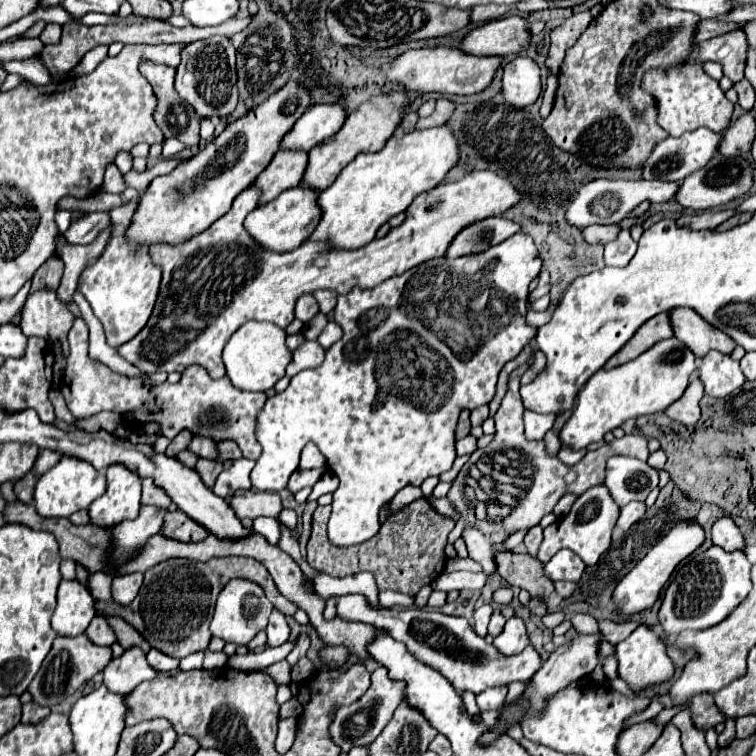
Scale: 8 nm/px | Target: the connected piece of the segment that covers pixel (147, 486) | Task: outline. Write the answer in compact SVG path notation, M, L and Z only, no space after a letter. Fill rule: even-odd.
M151 478L143 480L143 504L151 504L157 508L167 508L171 504L171 498L153 484Z

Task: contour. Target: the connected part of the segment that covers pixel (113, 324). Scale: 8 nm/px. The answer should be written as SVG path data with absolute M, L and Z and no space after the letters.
M123 234L113 236L103 256L85 268L79 278L79 290L89 302L93 314L103 324L107 344L119 348L121 344L135 338L147 324L161 284L161 268L151 262L147 246L131 246Z

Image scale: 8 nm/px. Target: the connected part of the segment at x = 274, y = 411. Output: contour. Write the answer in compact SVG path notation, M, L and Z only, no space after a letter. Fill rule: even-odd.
M517 232L513 238L489 248L487 252L479 252L479 254L471 254L471 256L461 256L455 260L447 260L447 258L433 258L427 260L411 270L407 270L401 276L389 278L383 284L375 286L373 290L363 290L359 286L355 286L349 294L341 294L337 296L337 306L335 306L335 322L343 328L343 338L337 340L329 350L325 350L325 360L321 366L317 368L309 368L309 370L301 370L299 374L295 374L291 378L291 384L287 390L267 398L265 406L259 410L257 414L257 426L255 426L255 436L259 440L259 444L263 446L263 454L257 460L253 472L251 472L251 480L253 486L261 492L279 492L285 488L285 482L289 480L289 476L297 470L299 466L299 454L301 448L307 442L315 442L321 450L321 454L327 458L327 468L339 478L339 488L333 494L333 514L329 518L329 540L337 546L355 546L361 544L369 538L373 538L379 532L379 508L389 502L401 488L405 486L421 486L425 478L429 476L439 476L441 472L449 470L453 460L455 460L455 426L457 426L457 418L459 412L469 408L479 408L483 404L489 404L495 396L495 386L497 386L497 376L501 372L501 368L513 360L535 336L537 336L537 328L527 326L525 322L525 312L527 312L527 294L529 294L529 284L539 276L543 266L543 260L531 240L531 236ZM401 330L411 330L419 336L419 340L423 340L421 344L417 342L387 342L389 338L399 338Z

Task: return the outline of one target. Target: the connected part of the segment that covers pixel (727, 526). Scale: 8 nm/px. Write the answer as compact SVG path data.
M725 516L725 518L721 518L713 524L711 536L713 536L713 544L721 546L727 552L745 550L745 540L743 540L739 528L735 526L735 522L729 516Z

